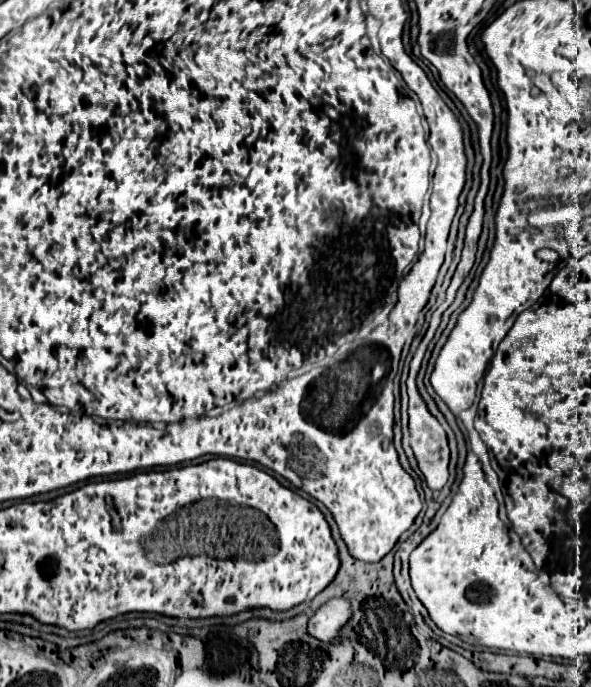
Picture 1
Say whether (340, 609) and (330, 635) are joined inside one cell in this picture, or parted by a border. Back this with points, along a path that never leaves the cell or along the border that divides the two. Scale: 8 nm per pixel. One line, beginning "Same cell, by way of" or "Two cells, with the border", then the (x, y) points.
Same cell, by way of (330, 622)

